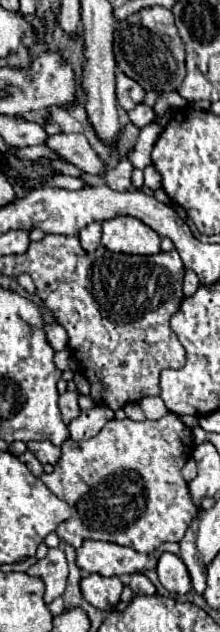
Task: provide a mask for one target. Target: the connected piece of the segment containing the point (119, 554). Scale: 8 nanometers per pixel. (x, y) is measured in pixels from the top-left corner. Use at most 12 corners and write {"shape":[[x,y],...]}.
{"shape":[[87,539],[75,549],[77,565],[99,575],[131,575],[153,569],[163,543],[143,555],[117,543]]}

